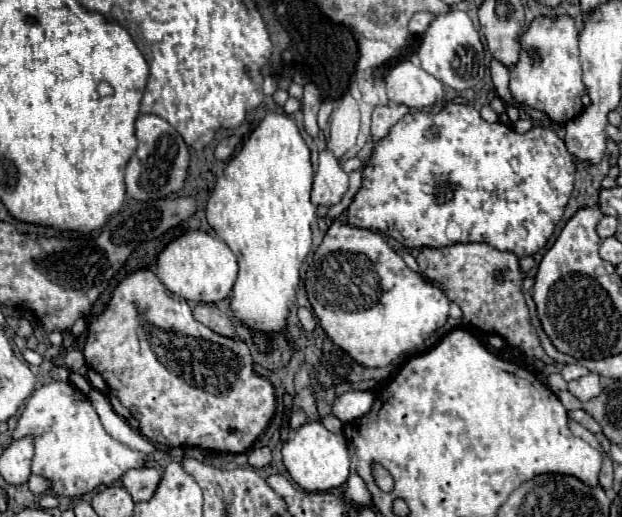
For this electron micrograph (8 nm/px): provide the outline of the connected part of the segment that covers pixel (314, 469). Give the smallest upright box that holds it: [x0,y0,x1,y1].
[283,422,349,492]

